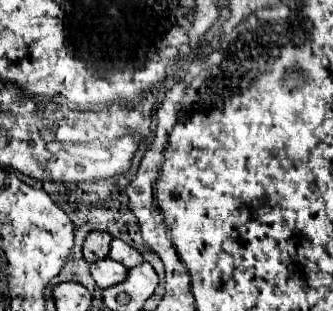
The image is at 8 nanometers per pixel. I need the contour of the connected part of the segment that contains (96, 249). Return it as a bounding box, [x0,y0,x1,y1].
[84,230,112,262]

